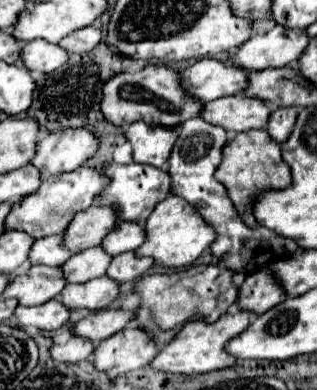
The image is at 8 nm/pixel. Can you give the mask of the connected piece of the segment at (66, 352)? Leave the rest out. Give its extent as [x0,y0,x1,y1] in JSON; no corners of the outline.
[51,335,93,363]

